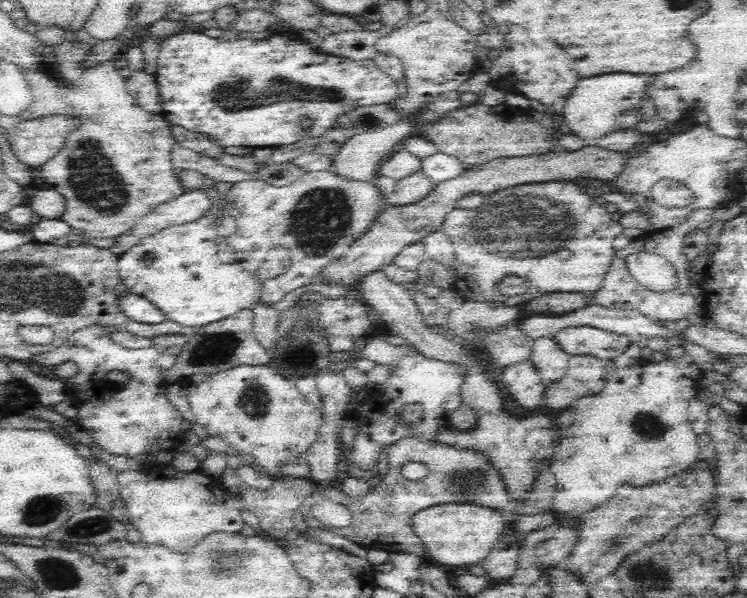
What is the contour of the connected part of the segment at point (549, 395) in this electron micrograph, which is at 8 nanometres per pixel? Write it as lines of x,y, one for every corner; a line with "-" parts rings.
590,355
571,356
565,376
546,388
542,408
564,410
583,396
599,394
608,376
606,363

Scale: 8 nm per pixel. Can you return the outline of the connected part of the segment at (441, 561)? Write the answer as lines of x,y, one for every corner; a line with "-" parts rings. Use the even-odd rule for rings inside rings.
470,503
436,505
418,511
412,516
412,529
422,541
427,562
444,568
467,568
466,564
480,564
503,537
504,524
504,519
496,509

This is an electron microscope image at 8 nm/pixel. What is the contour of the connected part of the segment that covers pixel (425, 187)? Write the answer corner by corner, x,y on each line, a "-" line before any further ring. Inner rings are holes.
420,170
410,176
397,181
395,189
385,196
386,204
404,206
422,200
435,186
432,181

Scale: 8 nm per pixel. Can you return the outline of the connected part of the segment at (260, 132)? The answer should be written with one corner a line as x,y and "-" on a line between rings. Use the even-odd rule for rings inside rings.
299,31
290,32
273,32
266,33
259,37
244,37
239,40
222,40
222,38
212,38
211,35
206,35
202,32
184,32
174,36
168,36
162,40
160,51
157,56
157,71
155,72
156,84
158,85
159,97
162,105
162,115
170,123
188,129
190,132
195,132
204,135
208,140
216,143
226,150
228,147
274,147
282,145
294,144
297,140
304,137
305,131
300,120
304,117
312,119
312,125
309,128
309,136
320,136
328,130
332,130
332,126
336,126
336,118
347,114
352,108
360,106
370,106
374,104
390,104
398,95
396,83
390,78
387,73
382,72
373,60
352,60
332,54
326,54
323,51
317,52
308,44
304,43
304,39
300,37

